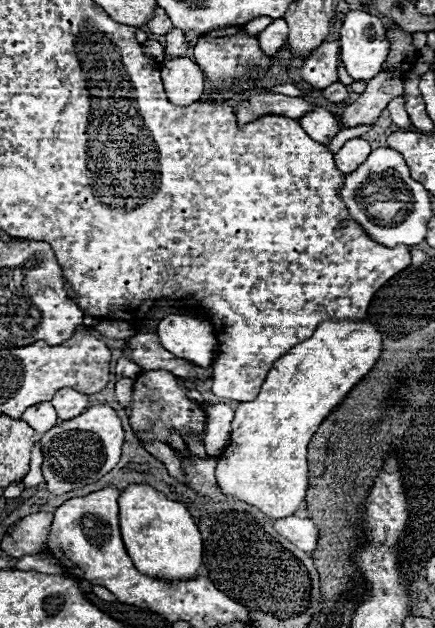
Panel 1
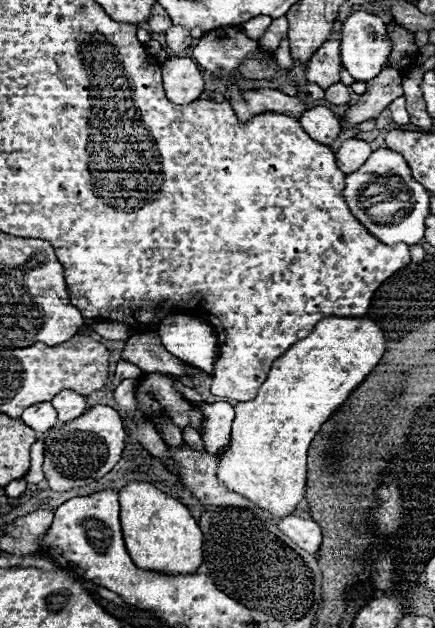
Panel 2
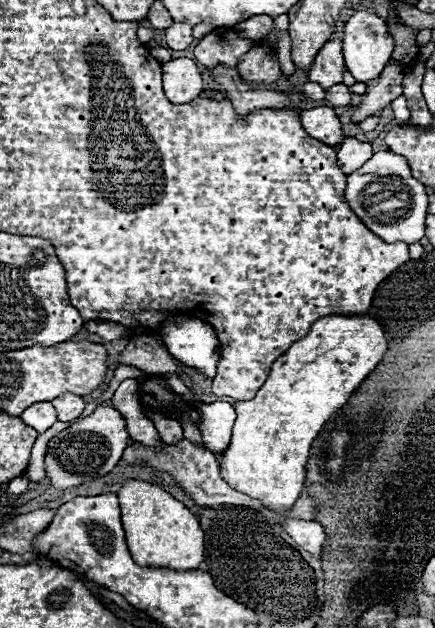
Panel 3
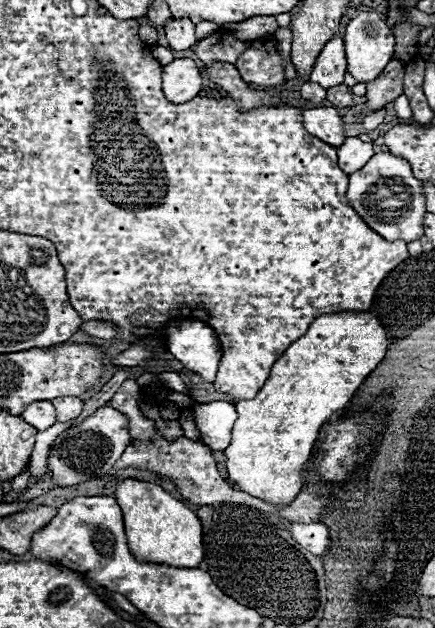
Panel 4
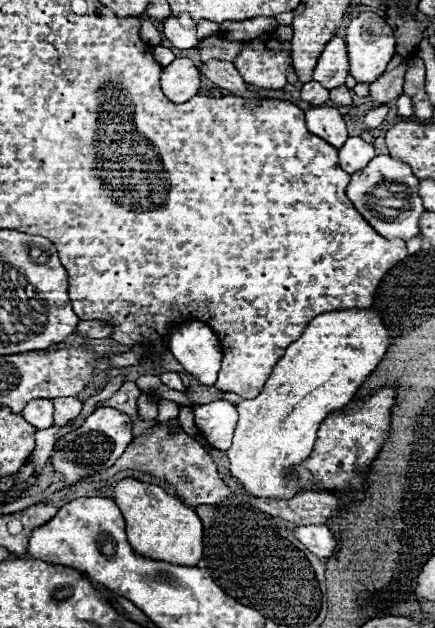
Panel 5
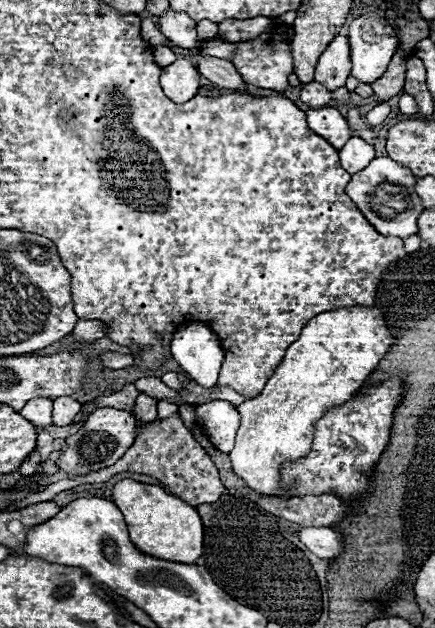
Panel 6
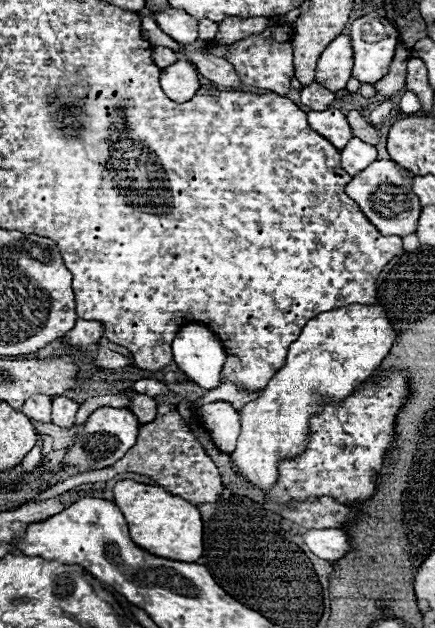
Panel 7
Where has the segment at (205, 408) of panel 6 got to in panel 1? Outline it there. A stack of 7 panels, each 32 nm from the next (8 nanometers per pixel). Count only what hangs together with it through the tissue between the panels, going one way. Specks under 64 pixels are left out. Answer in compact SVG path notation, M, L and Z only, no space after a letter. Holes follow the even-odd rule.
M214 404L206 408L206 436L204 446L208 456L218 458L230 440L230 422L234 412L228 404Z

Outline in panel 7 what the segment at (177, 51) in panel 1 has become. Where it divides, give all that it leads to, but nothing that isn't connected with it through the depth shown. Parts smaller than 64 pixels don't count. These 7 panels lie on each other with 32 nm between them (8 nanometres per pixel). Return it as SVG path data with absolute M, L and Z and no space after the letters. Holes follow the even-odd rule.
M168 6L152 16L162 28L162 32L166 32L172 40L176 40L182 46L190 46L198 38L198 22L182 10L174 10L172 6Z

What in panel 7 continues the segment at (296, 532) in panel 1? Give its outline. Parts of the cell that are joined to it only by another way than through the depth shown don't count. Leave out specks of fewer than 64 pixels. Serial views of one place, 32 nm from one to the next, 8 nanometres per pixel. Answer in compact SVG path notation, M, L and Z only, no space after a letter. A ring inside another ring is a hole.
M310 528L302 534L302 540L318 558L328 560L332 564L338 562L350 550L346 534L338 528Z

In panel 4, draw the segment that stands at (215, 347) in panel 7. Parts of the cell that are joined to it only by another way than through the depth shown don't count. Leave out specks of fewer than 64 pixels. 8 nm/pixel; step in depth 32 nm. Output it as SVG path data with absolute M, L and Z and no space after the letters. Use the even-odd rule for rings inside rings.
M170 320L164 328L168 352L184 364L184 368L214 382L220 364L220 340L216 332L200 320Z

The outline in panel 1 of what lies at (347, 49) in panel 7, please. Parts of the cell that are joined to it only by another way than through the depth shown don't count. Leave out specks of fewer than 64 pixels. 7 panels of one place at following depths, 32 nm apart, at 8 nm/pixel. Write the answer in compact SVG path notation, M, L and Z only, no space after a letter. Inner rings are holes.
M324 42L316 50L312 50L308 58L302 60L298 72L304 82L308 82L318 90L324 90L338 80L336 68L338 68L338 42Z

